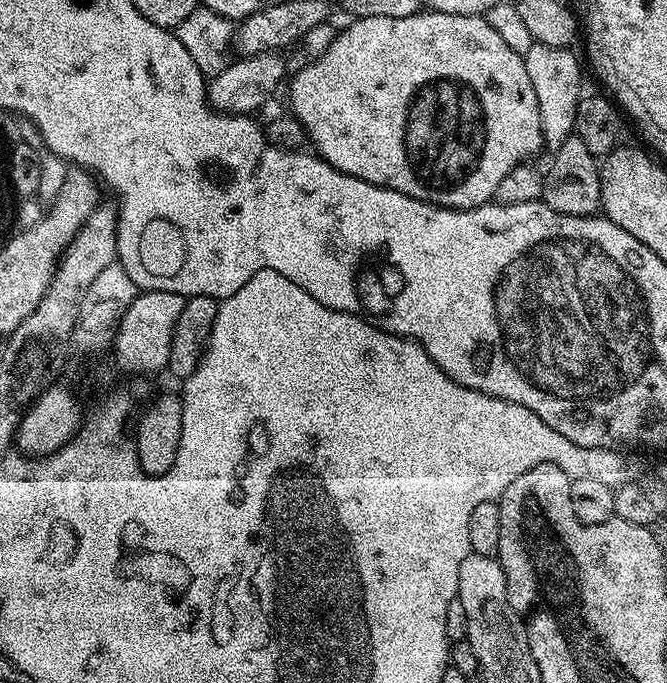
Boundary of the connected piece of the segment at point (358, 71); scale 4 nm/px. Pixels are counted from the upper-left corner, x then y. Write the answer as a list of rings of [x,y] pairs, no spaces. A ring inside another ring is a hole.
[[[421,10],[418,14],[414,14],[410,18],[356,18],[351,23],[352,25],[349,28],[342,29],[333,38],[332,45],[313,64],[306,65],[293,78],[292,85],[288,88],[288,100],[292,103],[292,108],[290,108],[291,115],[295,116],[300,121],[301,126],[308,132],[308,138],[315,155],[323,158],[327,164],[334,166],[339,172],[344,172],[347,176],[353,176],[354,178],[362,178],[366,182],[377,184],[383,188],[398,190],[398,194],[406,194],[410,198],[422,201],[423,204],[436,204],[440,208],[477,208],[478,206],[489,203],[495,197],[496,191],[498,190],[498,182],[502,182],[502,178],[506,178],[506,174],[514,165],[531,161],[533,159],[531,156],[539,148],[543,149],[545,147],[544,139],[542,138],[542,122],[538,114],[538,104],[534,98],[534,86],[528,85],[524,57],[505,48],[502,38],[498,38],[498,34],[490,32],[489,26],[484,21],[483,16],[459,16],[458,14],[442,14],[441,12],[433,12],[431,10]]]

